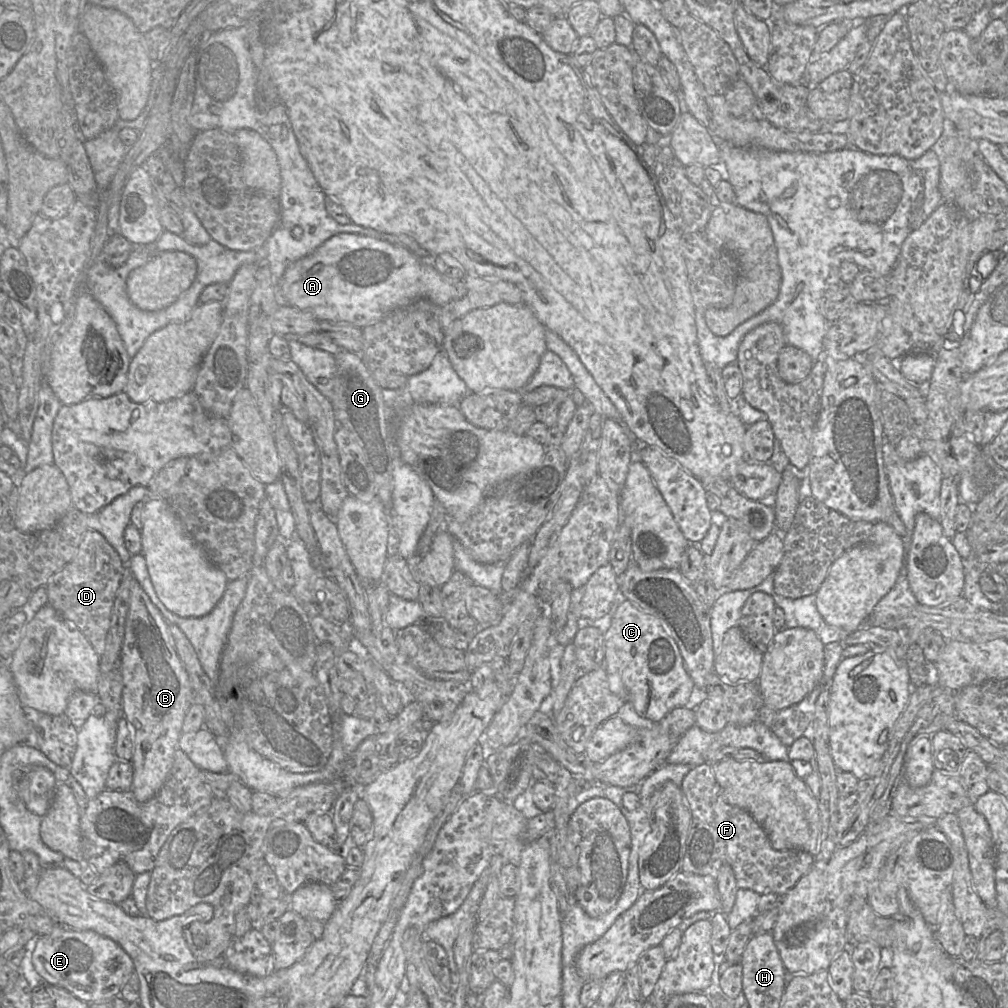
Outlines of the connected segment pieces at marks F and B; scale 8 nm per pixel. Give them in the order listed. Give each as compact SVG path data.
M704 763L692 767L684 777L680 788L691 812L691 824L686 841L681 870L699 876L716 879L722 865L732 867L738 888L750 889L762 895L775 893L785 895L814 865L814 856L802 850L775 850L764 829L745 810L730 805L724 798L721 787L712 772L711 765Z
M131 574L129 607L121 650L123 715L133 731L133 782L136 800L146 802L160 790L179 748L183 721L193 703L188 674L178 657L168 622Z

